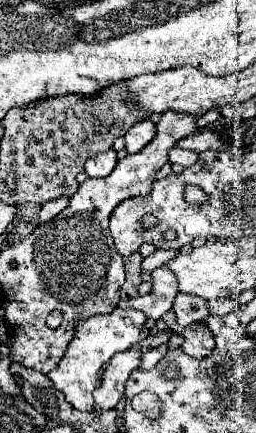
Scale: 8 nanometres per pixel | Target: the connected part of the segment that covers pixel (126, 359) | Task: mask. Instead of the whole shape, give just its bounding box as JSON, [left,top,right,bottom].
[94,331,170,413]

